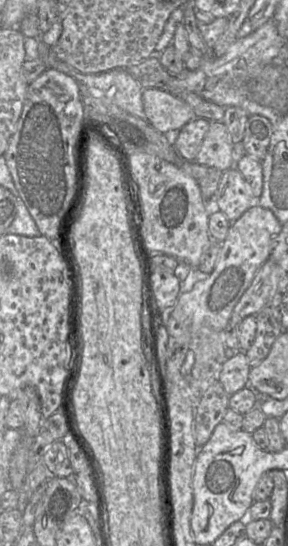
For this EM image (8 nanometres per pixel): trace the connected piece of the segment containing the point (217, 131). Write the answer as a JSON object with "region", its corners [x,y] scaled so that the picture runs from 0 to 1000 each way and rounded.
{"region":[[[729,223],[677,297],[781,315],[809,308],[809,260],[774,223]]]}

